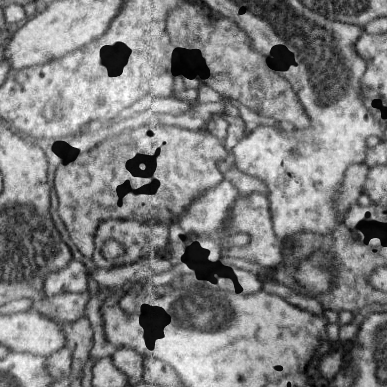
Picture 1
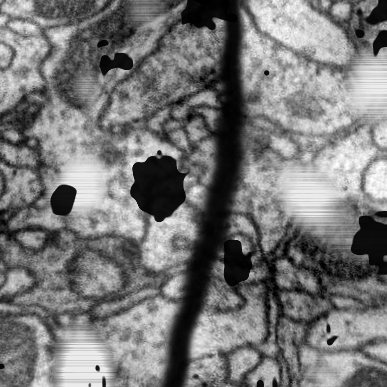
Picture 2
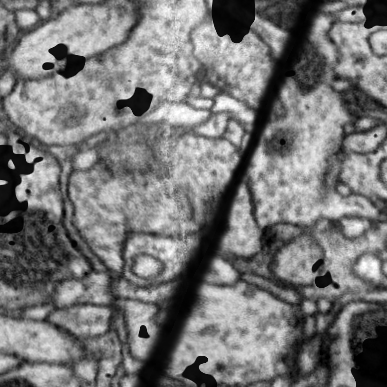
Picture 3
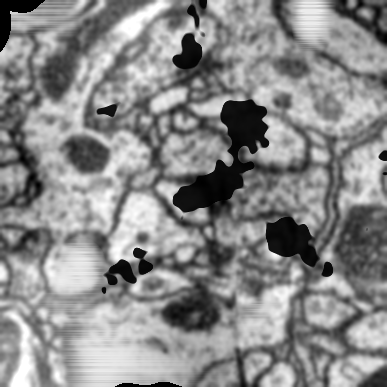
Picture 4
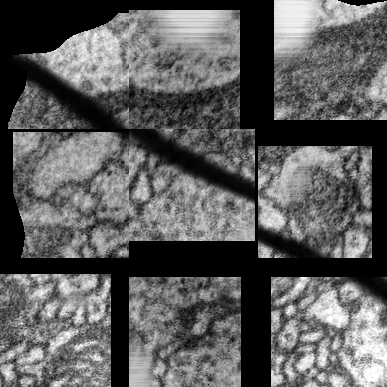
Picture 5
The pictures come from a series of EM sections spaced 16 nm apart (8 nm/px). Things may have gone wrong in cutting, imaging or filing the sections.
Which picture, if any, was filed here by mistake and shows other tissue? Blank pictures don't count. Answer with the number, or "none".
5

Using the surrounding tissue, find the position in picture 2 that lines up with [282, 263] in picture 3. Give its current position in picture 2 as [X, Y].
[115, 277]

